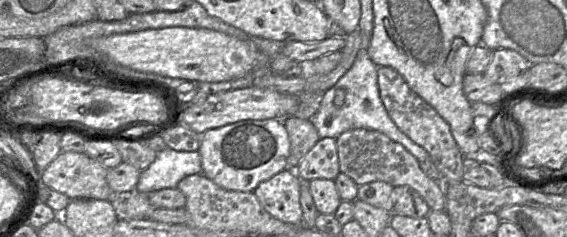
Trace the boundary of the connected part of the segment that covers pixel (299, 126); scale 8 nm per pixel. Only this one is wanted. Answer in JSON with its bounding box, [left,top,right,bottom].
[282,116,319,170]

